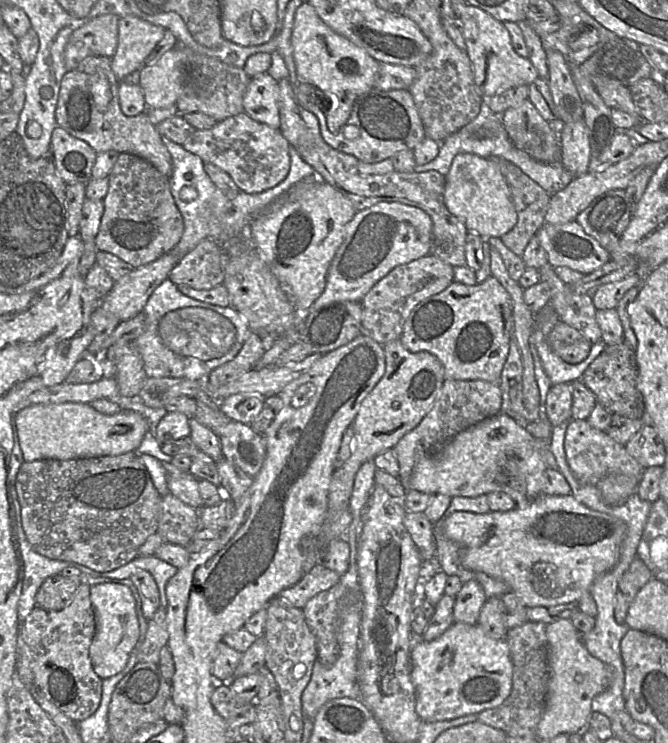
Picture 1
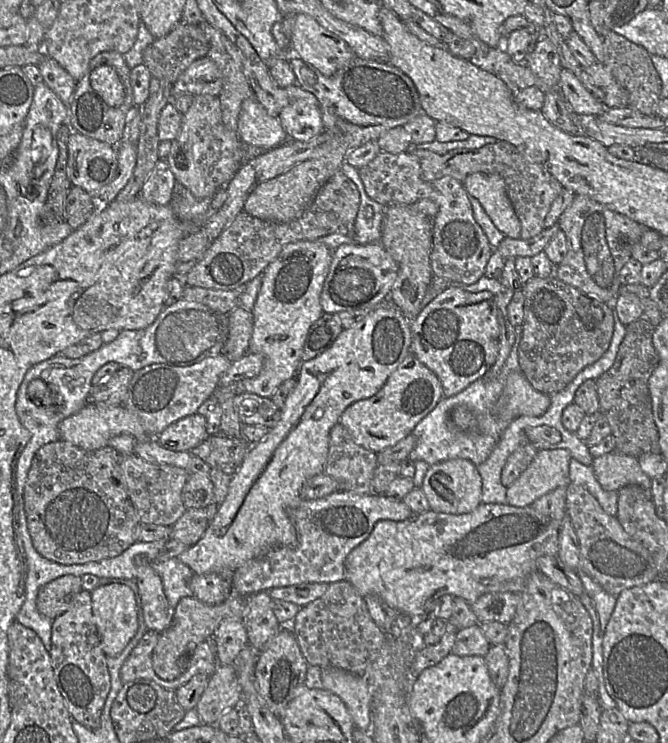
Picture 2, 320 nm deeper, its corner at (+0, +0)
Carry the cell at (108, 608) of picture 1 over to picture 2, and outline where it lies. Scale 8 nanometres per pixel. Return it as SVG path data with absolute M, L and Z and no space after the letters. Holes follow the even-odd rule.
M120 583L100 585L91 592L92 613L102 649L108 657L117 657L133 639L138 630L137 604L133 591Z

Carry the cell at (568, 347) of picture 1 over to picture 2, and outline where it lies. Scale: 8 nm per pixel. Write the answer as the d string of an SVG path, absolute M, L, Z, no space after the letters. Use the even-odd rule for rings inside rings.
M553 275L546 278L534 276L523 285L522 292L524 294L524 320L522 324L522 337L518 347L520 370L534 389L550 395L563 390L581 370L596 362L606 352L610 345L614 330L613 312L606 303L582 293L577 288L564 283Z

